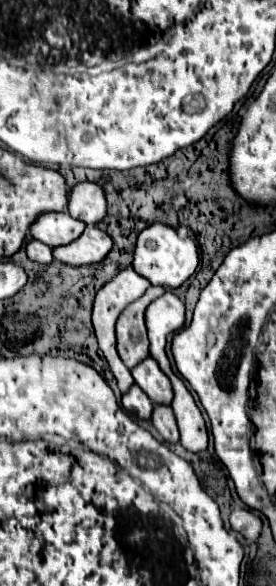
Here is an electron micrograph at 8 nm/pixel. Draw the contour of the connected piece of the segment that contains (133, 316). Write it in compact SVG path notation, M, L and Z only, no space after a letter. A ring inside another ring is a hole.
M150 286L138 302L132 302L116 322L116 338L118 338L118 354L122 362L132 370L138 362L148 356L148 336L144 326L144 310L146 306L164 294L162 286Z

